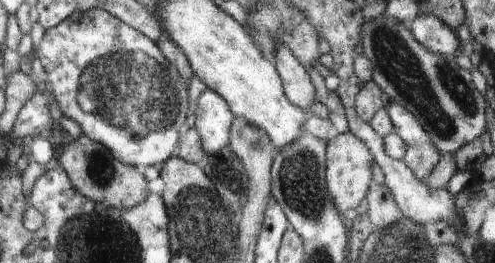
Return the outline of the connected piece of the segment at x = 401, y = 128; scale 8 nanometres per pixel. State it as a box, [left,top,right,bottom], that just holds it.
[385,102,442,181]

